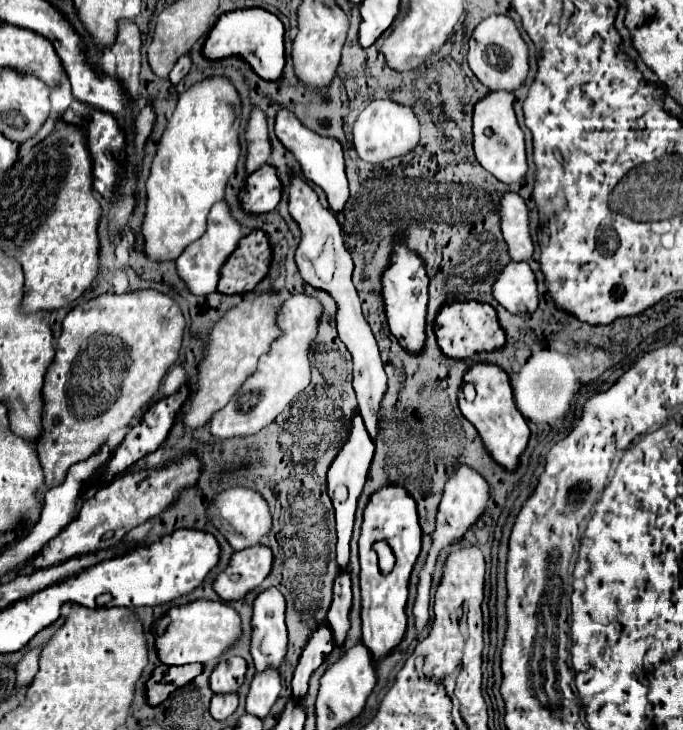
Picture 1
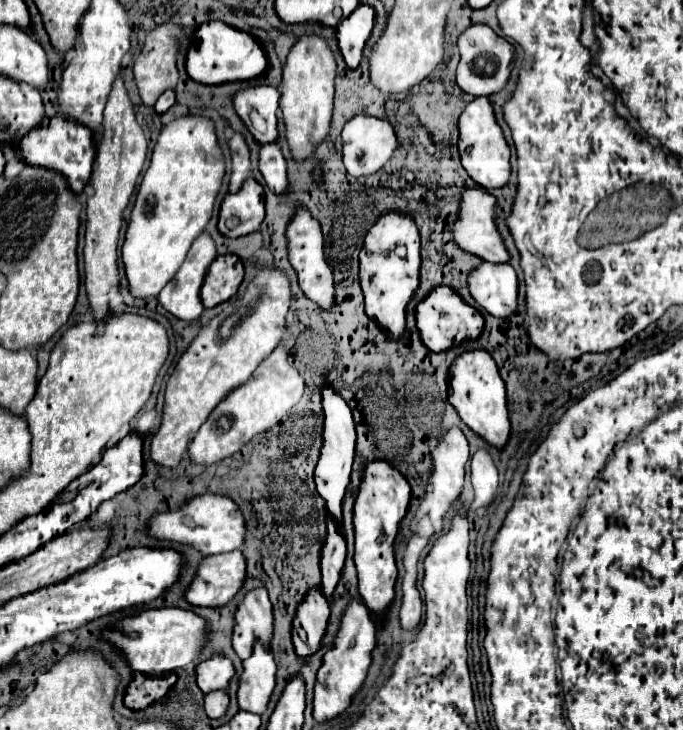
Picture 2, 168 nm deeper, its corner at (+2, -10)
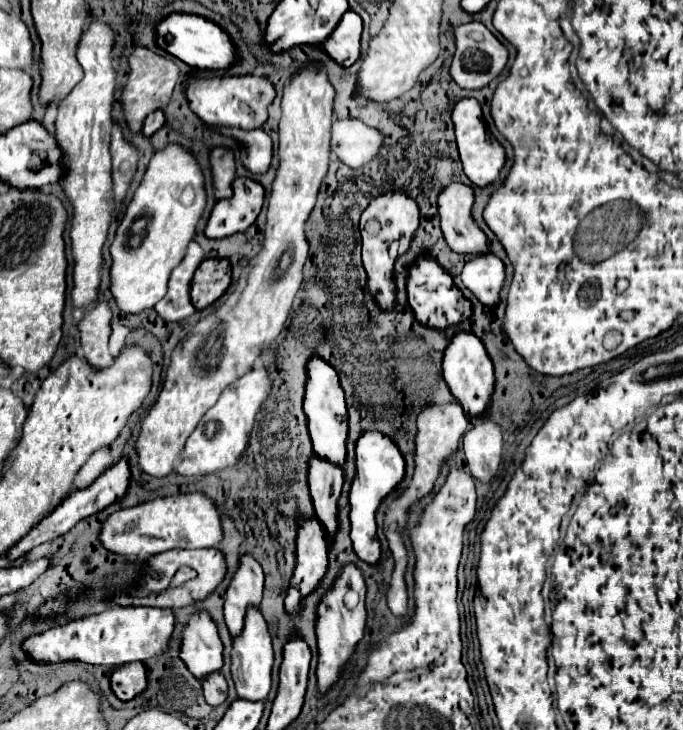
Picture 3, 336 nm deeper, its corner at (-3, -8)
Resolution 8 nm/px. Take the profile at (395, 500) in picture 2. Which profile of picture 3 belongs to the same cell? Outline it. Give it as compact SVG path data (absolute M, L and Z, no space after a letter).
M366 432L356 442L356 478L350 488L350 522L352 522L352 544L358 558L370 566L378 566L382 558L380 540L376 536L376 512L388 494L396 490L396 486L404 480L406 464L402 452L388 440L388 436L380 436L380 432Z

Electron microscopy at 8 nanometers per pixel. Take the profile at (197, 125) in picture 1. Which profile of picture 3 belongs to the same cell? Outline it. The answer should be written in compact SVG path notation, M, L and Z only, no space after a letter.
M166 144L152 156L110 248L114 260L110 270L112 294L122 312L138 314L150 310L164 298L172 268L186 256L186 248L194 240L196 224L200 222L204 208L204 174L194 152L182 144Z

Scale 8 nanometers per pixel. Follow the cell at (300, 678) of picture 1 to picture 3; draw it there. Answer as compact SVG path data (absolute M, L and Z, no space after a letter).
M316 518L300 524L296 544L296 572L286 596L286 612L298 614L300 604L308 598L328 572L328 544L324 542L324 528Z

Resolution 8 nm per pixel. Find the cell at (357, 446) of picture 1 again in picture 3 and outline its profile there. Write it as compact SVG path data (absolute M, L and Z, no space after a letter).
M312 358L308 362L308 388L304 396L304 412L308 416L308 428L310 428L310 438L314 444L314 454L330 464L344 468L346 440L348 440L348 422L346 422L348 408L346 408L344 392L340 388L340 378L336 370L320 358Z

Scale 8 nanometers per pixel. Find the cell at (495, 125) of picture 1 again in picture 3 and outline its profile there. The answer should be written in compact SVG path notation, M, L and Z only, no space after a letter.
M464 98L454 106L452 112L452 122L456 130L456 142L458 142L458 152L460 160L464 166L464 174L472 180L476 186L488 186L494 184L500 178L500 172L506 164L506 150L504 146L486 134L486 124L482 120L482 106L476 98Z

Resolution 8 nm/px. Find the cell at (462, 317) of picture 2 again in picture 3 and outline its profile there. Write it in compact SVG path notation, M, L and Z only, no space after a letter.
M420 258L408 272L406 288L408 288L408 304L412 306L414 316L422 326L434 330L446 330L448 326L456 326L460 322L470 320L472 316L470 300L462 296L462 292L452 282L452 276L444 268L440 268L440 264L436 264L434 260Z

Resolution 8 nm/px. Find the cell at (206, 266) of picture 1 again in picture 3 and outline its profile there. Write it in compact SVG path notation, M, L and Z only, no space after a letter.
M192 240L192 244L188 244L184 260L174 268L170 276L168 294L154 306L164 320L180 322L196 312L190 300L190 282L202 260L204 260L204 250L196 240Z

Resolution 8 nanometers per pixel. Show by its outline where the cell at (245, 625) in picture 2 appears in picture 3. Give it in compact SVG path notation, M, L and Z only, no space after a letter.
M242 556L240 568L228 586L226 604L224 604L224 620L232 636L240 636L244 628L246 610L250 606L260 608L264 594L264 572L252 556Z

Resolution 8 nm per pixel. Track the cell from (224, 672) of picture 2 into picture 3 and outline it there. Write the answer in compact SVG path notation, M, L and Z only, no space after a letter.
M208 612L194 614L184 630L180 648L180 658L188 664L190 672L198 680L204 680L212 672L222 670L224 666L222 652L224 646L220 642L216 624L208 616Z

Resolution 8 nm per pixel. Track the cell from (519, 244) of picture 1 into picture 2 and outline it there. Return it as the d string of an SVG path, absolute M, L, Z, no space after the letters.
M469 188L463 190L461 200L459 200L459 214L457 214L457 222L453 224L451 232L453 232L453 240L457 242L457 246L461 250L467 250L475 256L479 256L485 262L507 262L509 254L503 246L503 238L499 234L499 230L493 224L493 214L495 214L495 198L491 194L487 194L485 190L479 188Z

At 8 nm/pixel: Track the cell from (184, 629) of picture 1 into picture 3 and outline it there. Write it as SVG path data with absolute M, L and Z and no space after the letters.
M110 608L100 614L72 620L66 626L50 628L34 634L24 642L24 650L40 664L56 662L88 662L102 666L120 666L128 662L146 662L168 650L176 618L164 608Z

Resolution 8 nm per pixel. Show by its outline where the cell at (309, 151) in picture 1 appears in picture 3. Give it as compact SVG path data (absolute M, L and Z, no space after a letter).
M224 76L224 78L204 78L190 80L186 86L186 96L190 100L192 110L206 124L222 124L230 128L254 130L262 128L268 120L268 106L276 98L276 90L272 82L264 76Z

